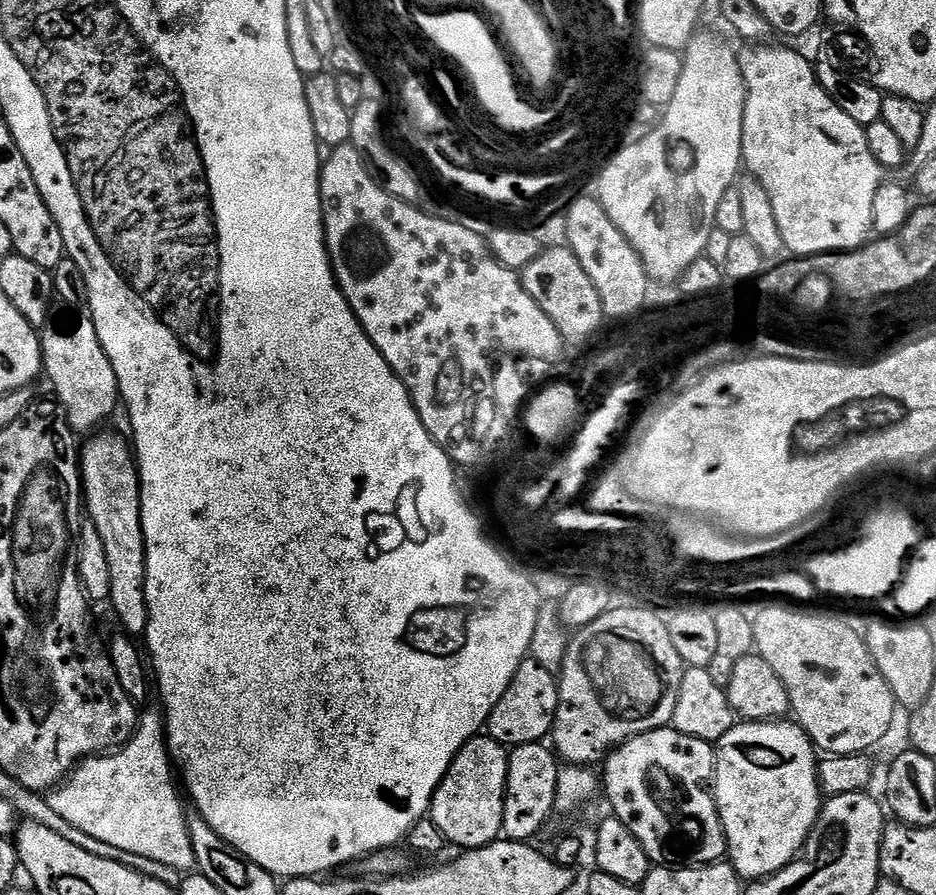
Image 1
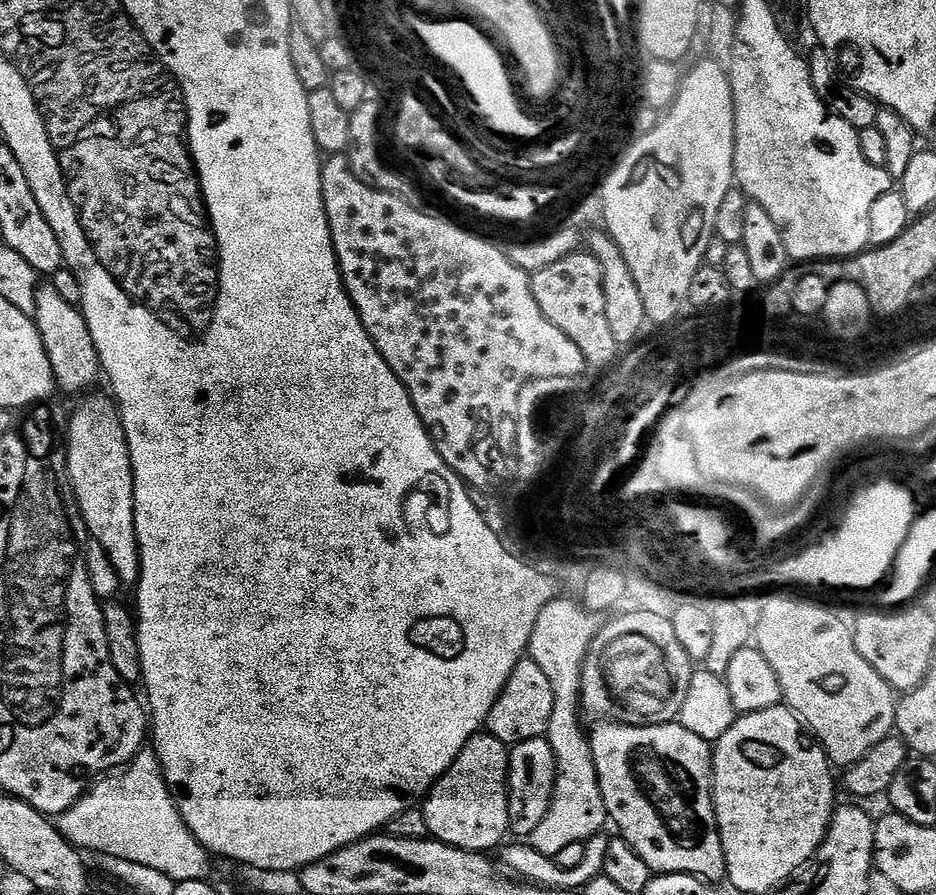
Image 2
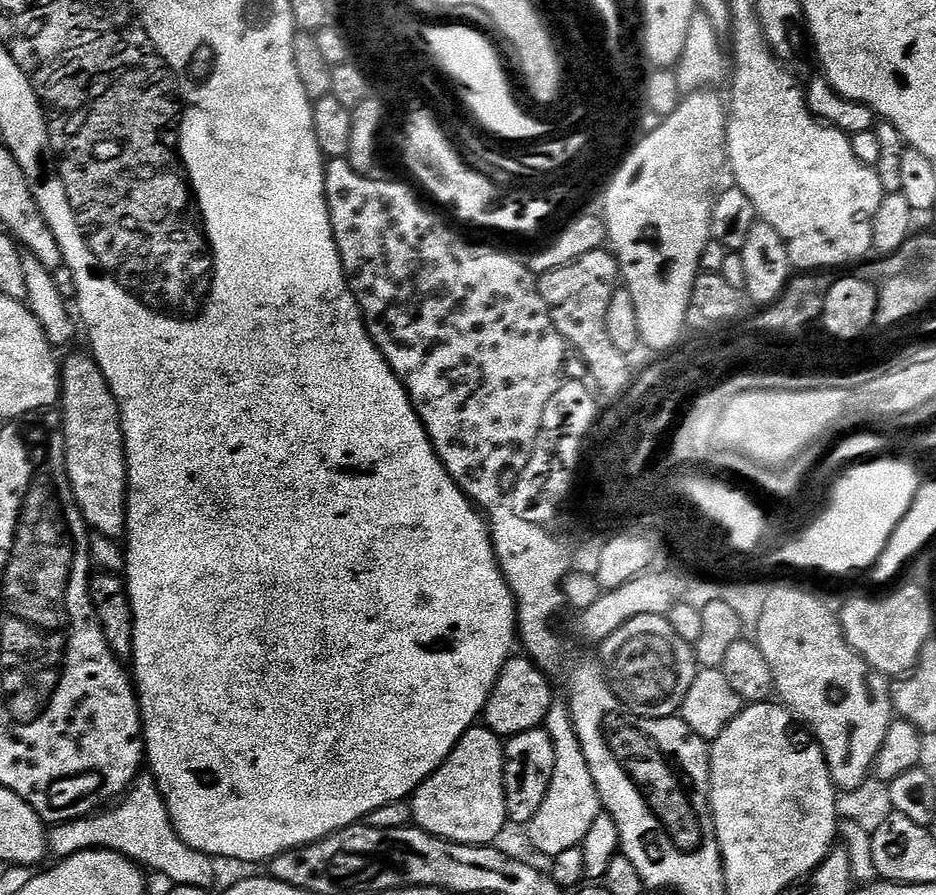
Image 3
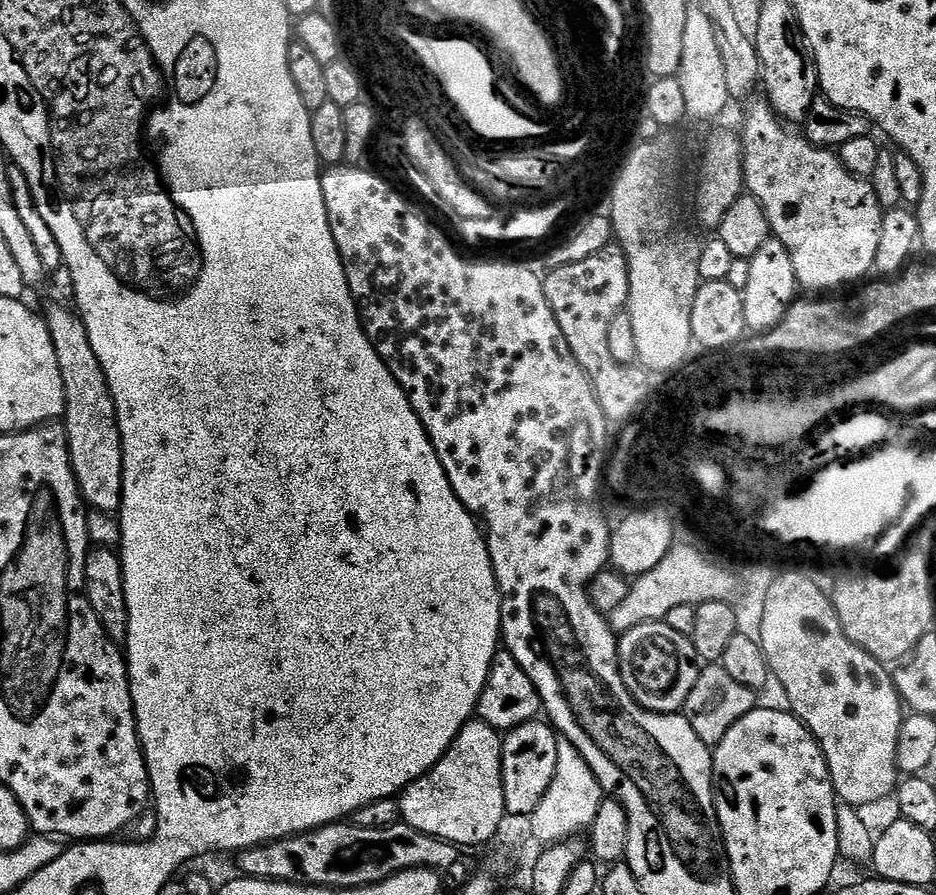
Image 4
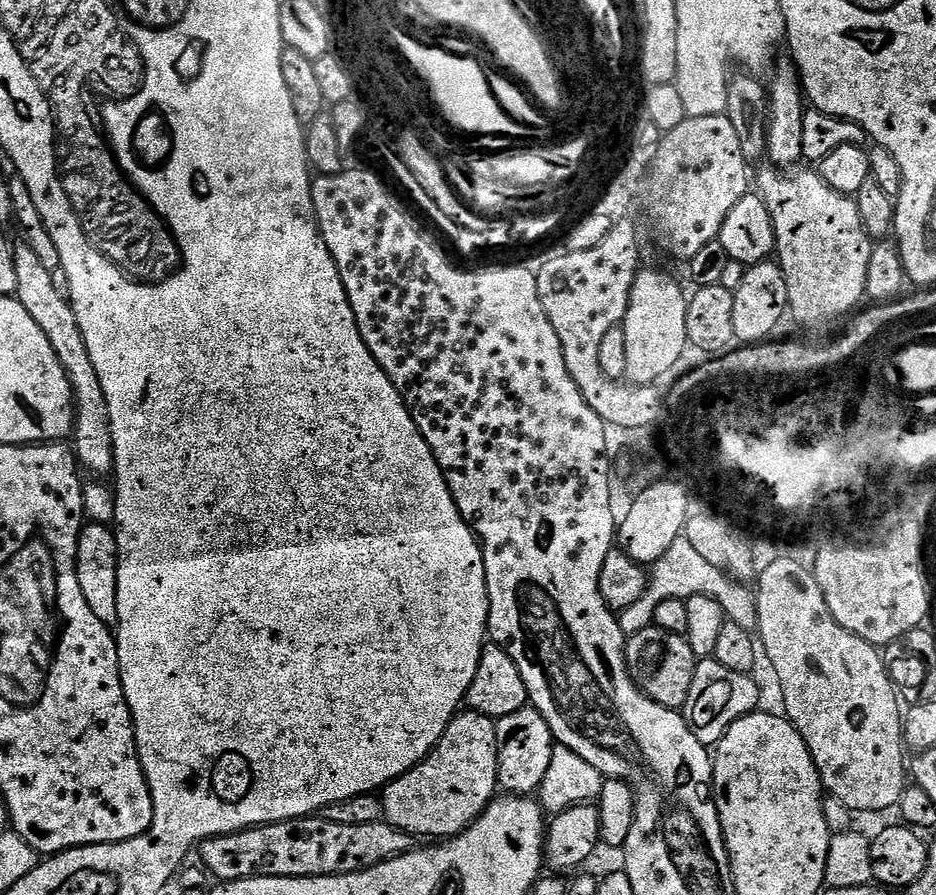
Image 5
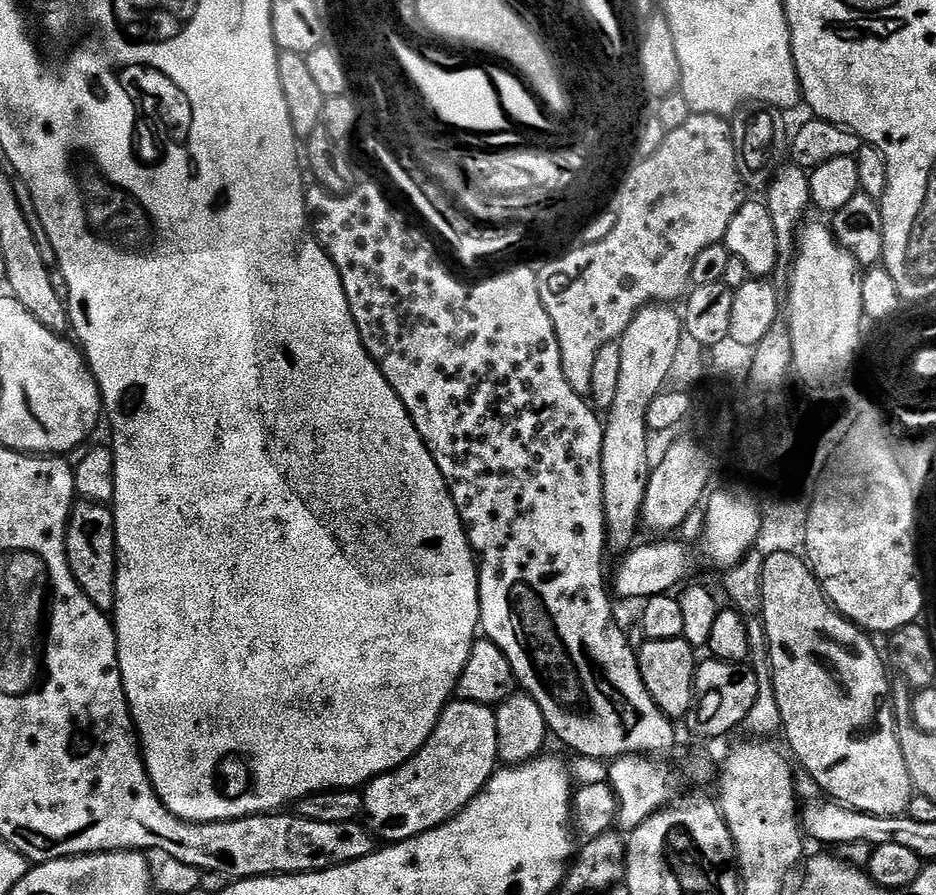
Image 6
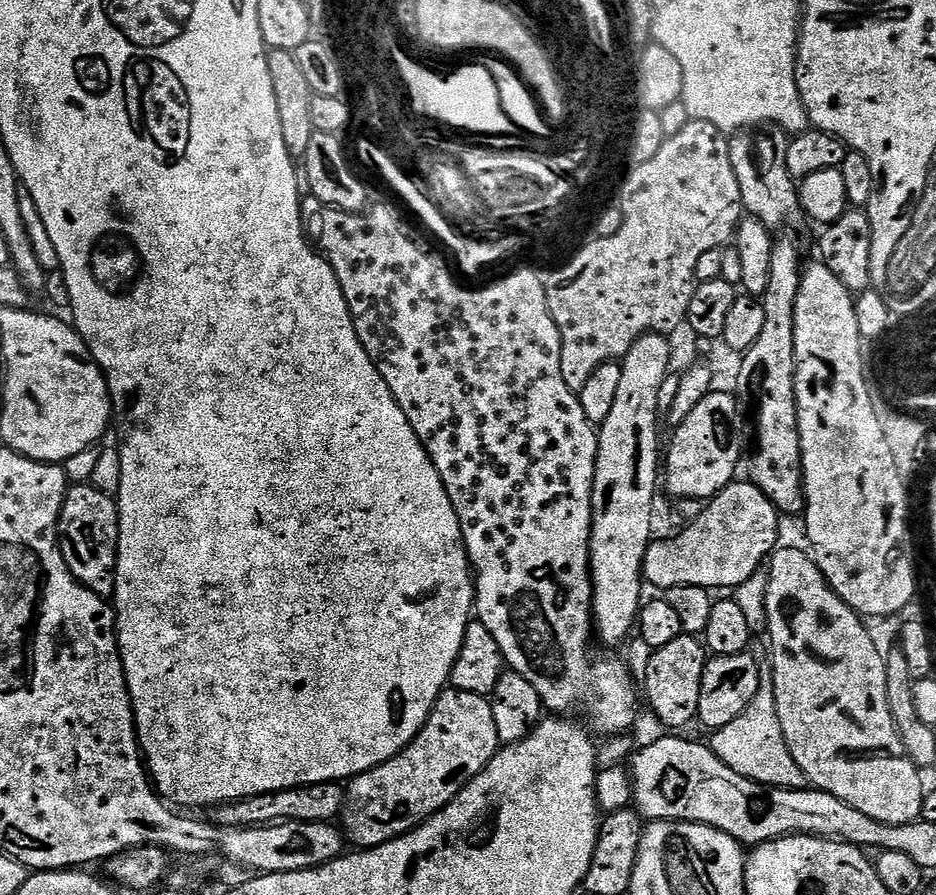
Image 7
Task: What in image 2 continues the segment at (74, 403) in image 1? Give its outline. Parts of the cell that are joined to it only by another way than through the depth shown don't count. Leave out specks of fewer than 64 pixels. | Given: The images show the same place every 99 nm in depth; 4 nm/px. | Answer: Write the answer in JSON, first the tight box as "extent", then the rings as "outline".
{"extent":[32,282,102,393],"outline":[[[44,282],[36,289],[32,319],[35,320],[36,329],[42,338],[46,358],[50,358],[55,387],[64,392],[87,393],[91,389],[88,387],[96,379],[101,379],[102,369],[98,350],[94,346],[94,338],[90,338],[90,326],[83,311],[77,305],[65,302],[59,296],[58,290],[54,290],[52,283]]]}

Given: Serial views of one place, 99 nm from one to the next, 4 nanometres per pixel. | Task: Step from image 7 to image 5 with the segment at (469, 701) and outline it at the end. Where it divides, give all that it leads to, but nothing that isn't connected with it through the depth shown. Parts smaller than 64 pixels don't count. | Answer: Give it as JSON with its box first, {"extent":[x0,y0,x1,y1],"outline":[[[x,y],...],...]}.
{"extent":[382,710,498,838],"outline":[[[471,710],[461,711],[446,726],[440,741],[432,753],[406,774],[391,780],[382,790],[383,819],[398,830],[408,832],[413,838],[451,838],[465,832],[492,803],[498,792],[498,746],[496,745],[496,721]]]}

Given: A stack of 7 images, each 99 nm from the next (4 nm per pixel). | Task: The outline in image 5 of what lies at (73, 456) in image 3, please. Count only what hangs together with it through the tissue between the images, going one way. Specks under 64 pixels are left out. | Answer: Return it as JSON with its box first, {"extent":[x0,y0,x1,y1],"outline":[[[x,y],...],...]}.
{"extent":[12,242,116,478],"outline":[[[20,242],[12,249],[14,275],[17,279],[16,300],[38,322],[38,330],[46,334],[46,342],[54,346],[54,354],[58,354],[58,362],[62,362],[62,370],[66,370],[66,378],[72,387],[72,398],[76,402],[76,422],[71,439],[76,440],[74,451],[79,467],[85,473],[96,478],[108,478],[116,467],[114,458],[114,442],[112,441],[112,423],[110,410],[106,406],[106,394],[102,394],[102,381],[94,370],[94,362],[90,358],[90,350],[86,350],[86,338],[82,338],[82,330],[78,326],[78,318],[74,314],[69,297],[58,294],[54,286],[52,272],[46,270],[42,258],[34,254],[34,250],[26,242]]]}

